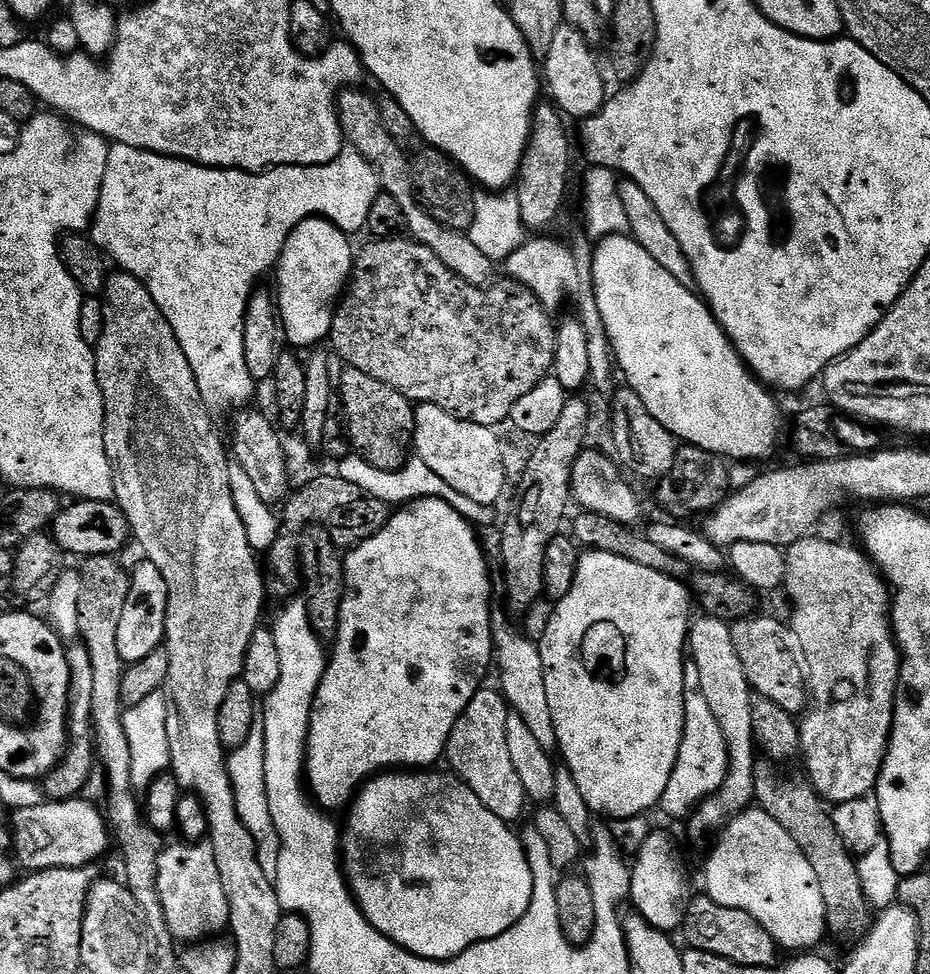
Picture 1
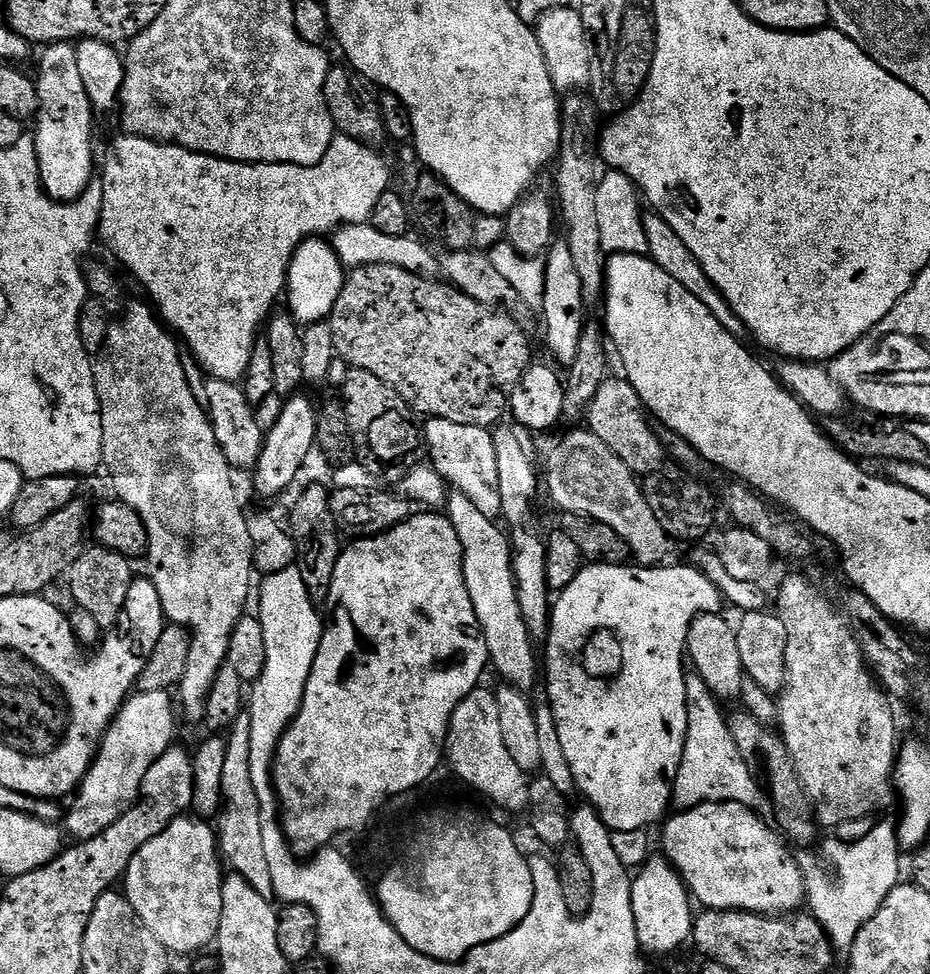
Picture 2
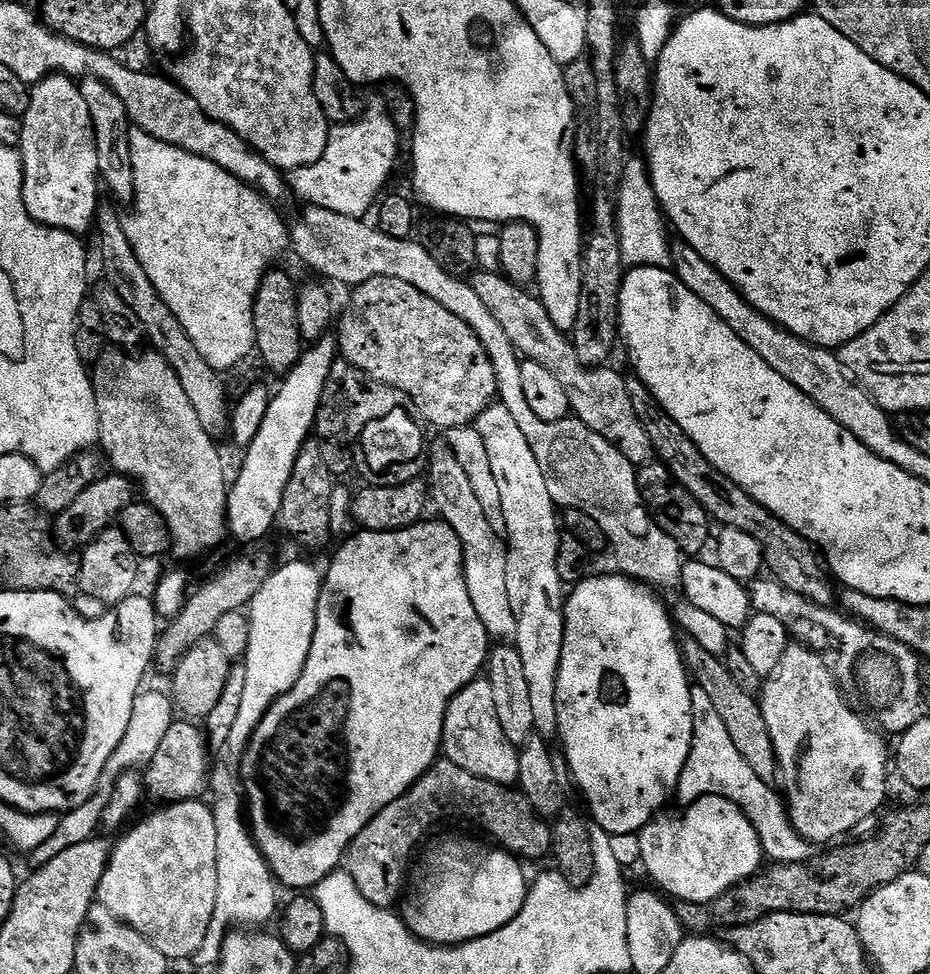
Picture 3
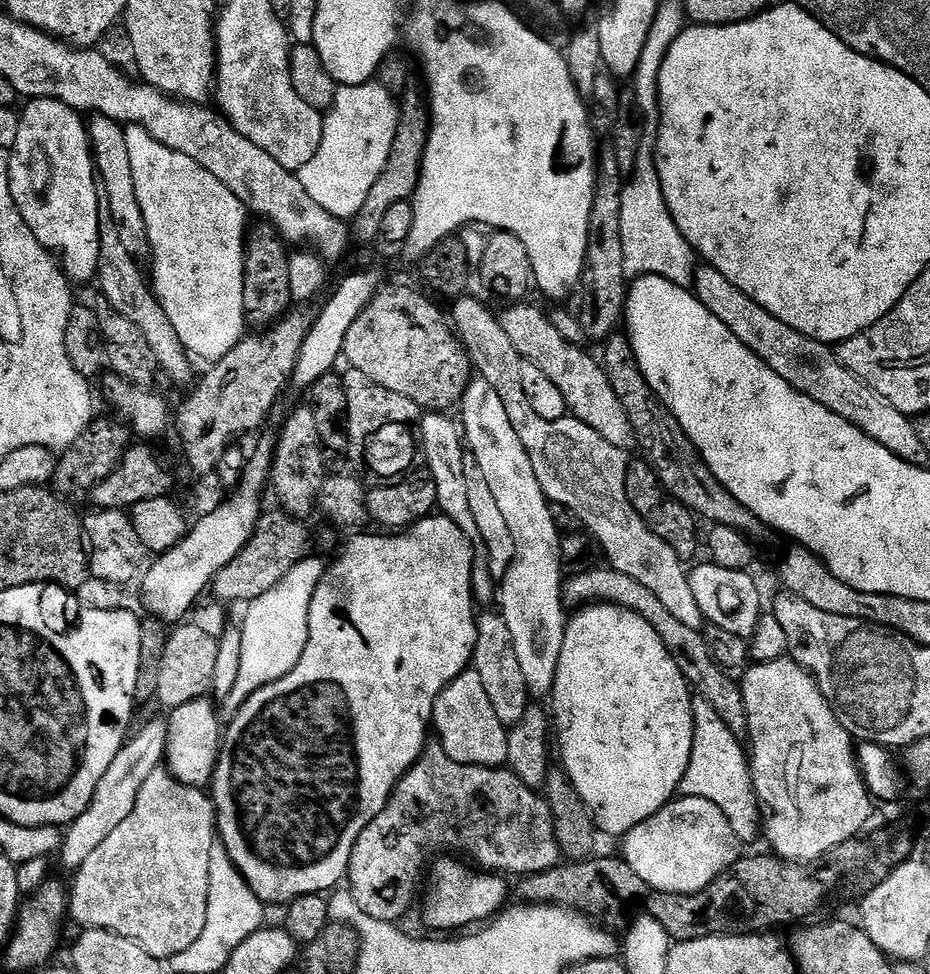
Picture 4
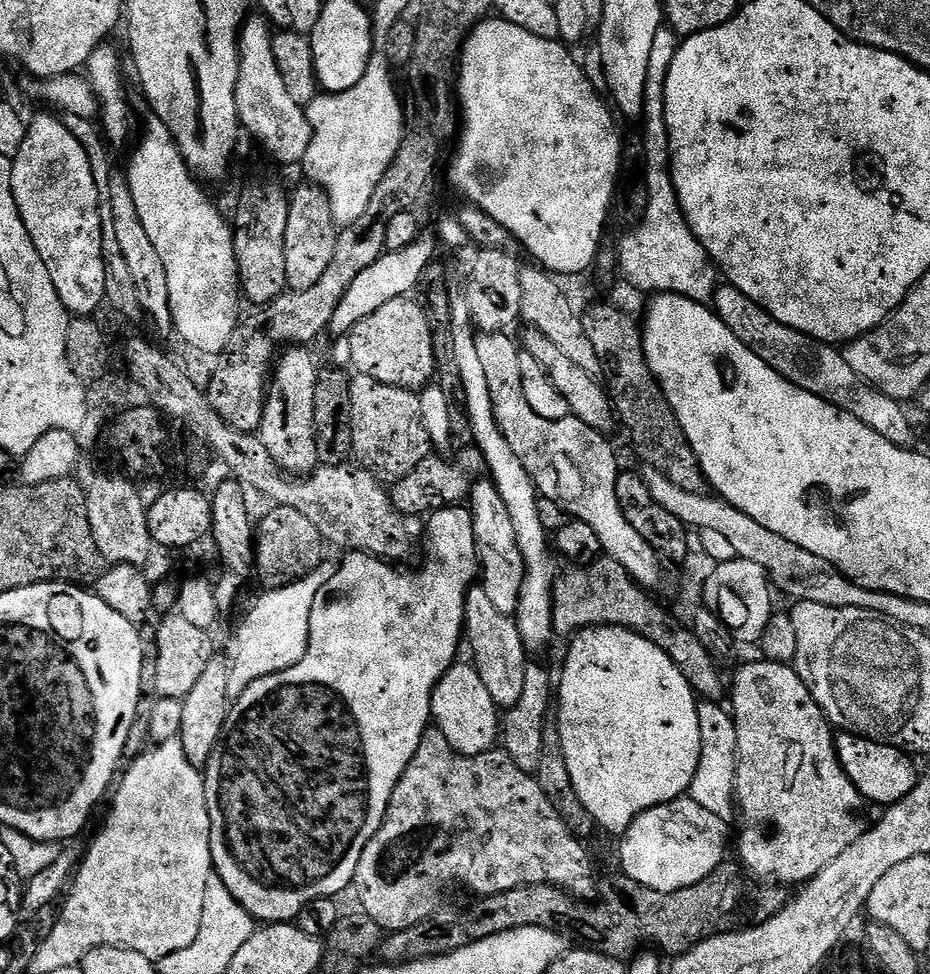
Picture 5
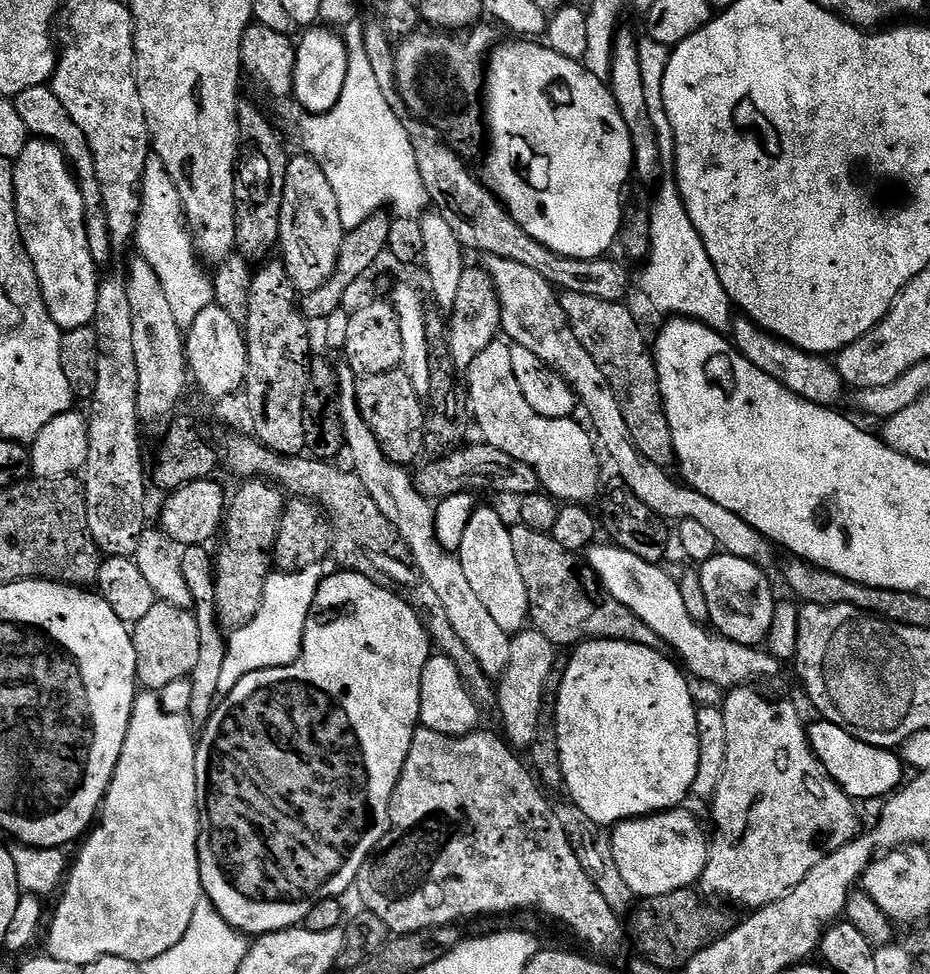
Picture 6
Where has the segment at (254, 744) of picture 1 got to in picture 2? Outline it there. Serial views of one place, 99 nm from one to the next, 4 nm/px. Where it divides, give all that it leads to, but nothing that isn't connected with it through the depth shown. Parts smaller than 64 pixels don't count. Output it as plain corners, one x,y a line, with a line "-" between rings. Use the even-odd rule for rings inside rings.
241,714
226,736
227,750
225,769
222,772
222,811
218,816
218,843
223,859
235,875
246,878
254,890
266,897
272,896
270,866
266,863
266,849
262,844
260,803
252,785
250,770
250,726
247,715

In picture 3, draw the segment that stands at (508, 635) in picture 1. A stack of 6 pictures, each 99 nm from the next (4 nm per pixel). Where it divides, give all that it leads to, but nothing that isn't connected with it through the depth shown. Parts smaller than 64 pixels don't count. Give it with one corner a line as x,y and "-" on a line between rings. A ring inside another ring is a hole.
446,442
431,445
429,455
426,460
426,483
430,489
430,504
433,509
440,511
439,519
458,534
458,542
462,542
464,551
464,573
466,574
466,590
470,590
470,602
474,602
474,610
478,618
482,618
482,626
486,626
489,637
496,642
515,641
518,634
518,622
514,622
514,609
510,606
510,589
506,587
506,574
508,573
508,546
502,539
501,533
490,526
486,519
486,514
482,511
482,505
478,503
478,498
474,494
474,486
462,470
462,462
454,458
450,446

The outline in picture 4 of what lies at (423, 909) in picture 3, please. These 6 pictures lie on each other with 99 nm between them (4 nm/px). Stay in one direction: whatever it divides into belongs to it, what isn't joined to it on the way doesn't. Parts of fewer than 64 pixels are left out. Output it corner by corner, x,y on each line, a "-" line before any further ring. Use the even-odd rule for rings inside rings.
460,858
437,859
431,865
430,879
427,881
429,884
428,897
424,900
424,920
430,927
437,928
440,931
437,933
440,934
455,933
452,932
455,928
468,930
473,926
483,925
491,921
509,903
507,882
509,883
503,875
477,870

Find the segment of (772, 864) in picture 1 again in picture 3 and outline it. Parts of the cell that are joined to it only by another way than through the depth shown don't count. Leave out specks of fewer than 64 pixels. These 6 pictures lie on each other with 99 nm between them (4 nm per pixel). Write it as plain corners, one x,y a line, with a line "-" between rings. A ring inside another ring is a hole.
703,796
693,804
685,804
677,809
677,812
661,811
638,833
641,842
640,864
648,871
649,878
657,884
653,885
661,893
667,894
676,902
711,904
729,888
744,883
761,871
766,860
762,842
750,818
746,818
744,811
734,806
734,802
717,796

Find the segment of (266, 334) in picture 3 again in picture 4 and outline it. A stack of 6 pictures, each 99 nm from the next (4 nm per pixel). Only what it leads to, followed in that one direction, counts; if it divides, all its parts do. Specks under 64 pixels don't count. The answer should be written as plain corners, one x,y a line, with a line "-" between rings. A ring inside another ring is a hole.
267,222
255,225
246,241
244,253
244,314
253,329
263,330
272,327
293,307
290,290
290,248
280,239
280,233

